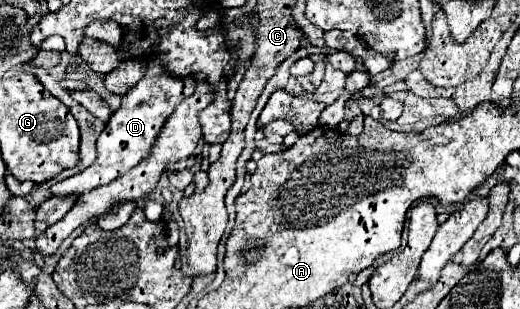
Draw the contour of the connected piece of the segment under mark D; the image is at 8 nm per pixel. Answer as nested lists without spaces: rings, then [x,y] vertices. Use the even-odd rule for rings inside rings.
[[[151,60],[147,64],[147,72],[141,78],[141,82],[137,86],[133,86],[133,90],[129,94],[123,96],[121,106],[113,112],[113,116],[107,122],[107,128],[101,132],[101,136],[97,140],[97,152],[99,152],[97,160],[87,170],[51,186],[53,194],[55,196],[83,194],[83,192],[103,186],[103,184],[115,180],[117,176],[121,176],[123,172],[131,170],[135,164],[139,164],[143,158],[147,158],[147,154],[151,154],[151,146],[155,146],[155,138],[159,138],[159,130],[163,130],[163,122],[167,122],[167,118],[173,114],[175,106],[183,98],[191,96],[193,90],[195,90],[195,78],[191,78],[191,76],[169,78],[159,70],[155,60]]]

